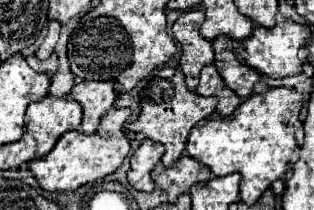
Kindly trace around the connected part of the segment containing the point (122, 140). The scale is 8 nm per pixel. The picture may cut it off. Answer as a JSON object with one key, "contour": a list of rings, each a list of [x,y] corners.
{"contour":[[[112,108],[108,110],[108,114],[104,114],[100,118],[98,130],[94,134],[82,134],[82,132],[66,132],[58,138],[56,146],[40,160],[32,160],[28,166],[36,178],[36,182],[40,184],[42,190],[48,192],[64,192],[64,190],[76,190],[88,182],[96,182],[108,174],[112,174],[122,162],[124,158],[130,154],[130,142],[126,138],[124,124],[130,118],[130,110],[128,108]]]}

